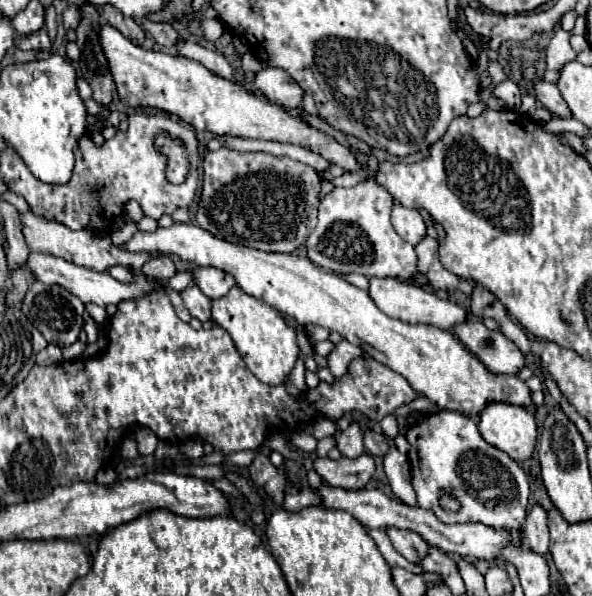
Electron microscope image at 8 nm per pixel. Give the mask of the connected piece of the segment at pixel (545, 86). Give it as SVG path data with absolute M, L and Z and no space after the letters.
M527 66L523 68L523 78L527 78L533 86L533 92L535 92L535 98L539 100L541 106L545 106L553 116L563 116L563 118L569 118L569 108L565 106L565 100L561 98L561 92L557 88L557 84L549 84L545 82L535 66Z

